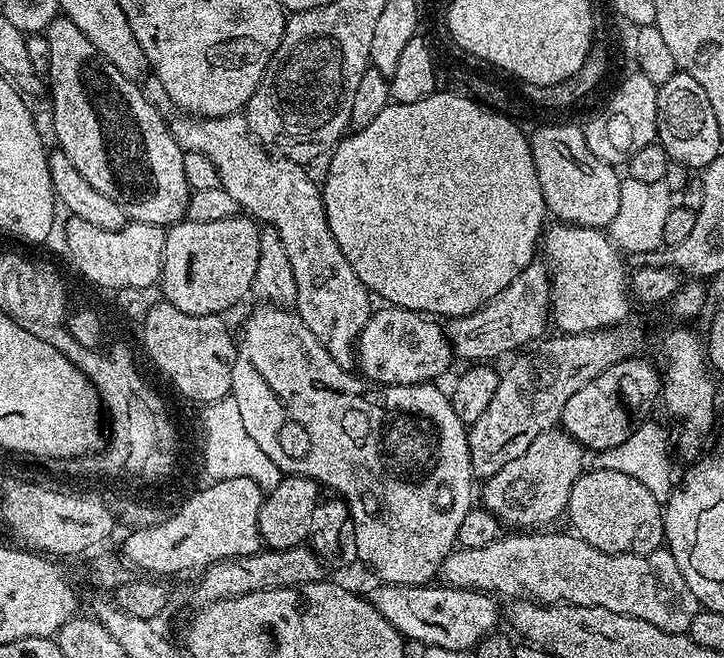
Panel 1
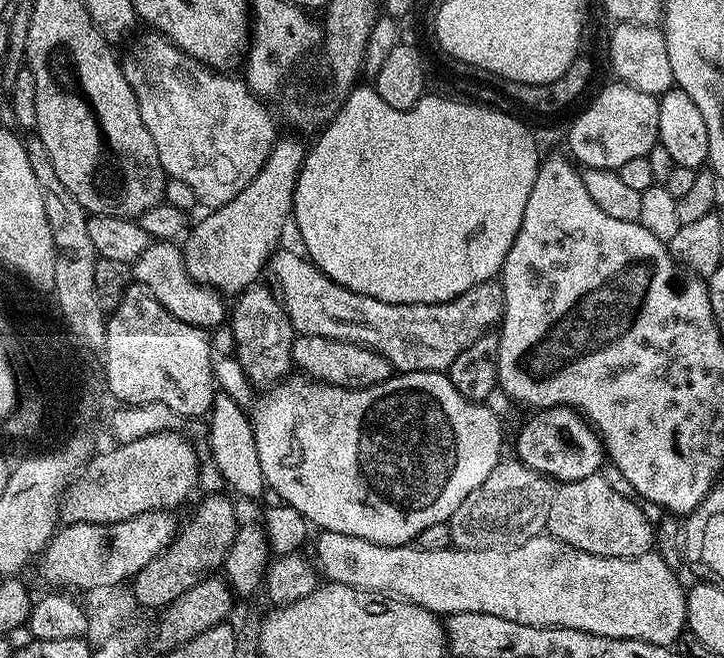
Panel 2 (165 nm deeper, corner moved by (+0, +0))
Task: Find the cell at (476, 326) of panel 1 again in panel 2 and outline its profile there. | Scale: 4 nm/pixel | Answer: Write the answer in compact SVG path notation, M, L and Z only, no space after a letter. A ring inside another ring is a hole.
M284 251L272 253L266 272L272 275L271 283L290 318L293 333L361 344L385 356L397 373L447 373L454 358L493 331L504 316L504 286L496 280L482 282L450 302L391 304L351 292L335 284L299 251Z

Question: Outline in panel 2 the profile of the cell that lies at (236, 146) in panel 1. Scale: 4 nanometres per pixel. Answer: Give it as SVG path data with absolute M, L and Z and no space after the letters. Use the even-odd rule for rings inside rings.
M148 30L141 40L135 40L131 41L133 44L129 46L128 53L122 56L124 77L126 82L130 82L130 90L134 90L142 122L146 122L150 138L154 138L158 162L164 167L165 177L186 182L197 201L205 204L205 209L221 208L230 202L230 198L242 194L242 190L250 186L276 144L276 124L264 109L265 101L255 96L243 79L236 77L235 80L232 77L235 75L225 74L200 63L193 56L187 56L167 36L155 30Z

